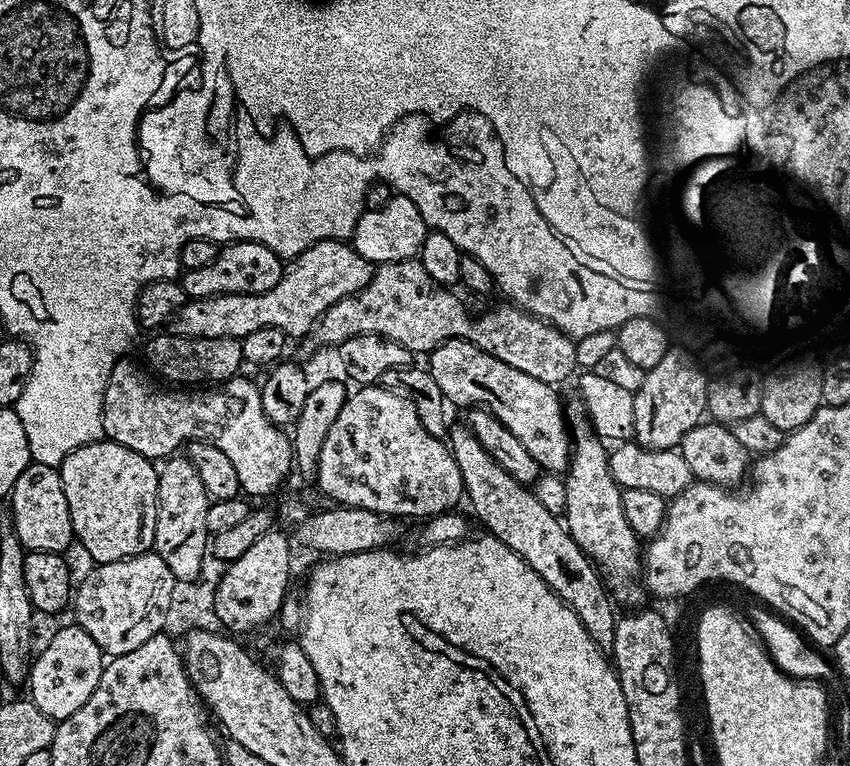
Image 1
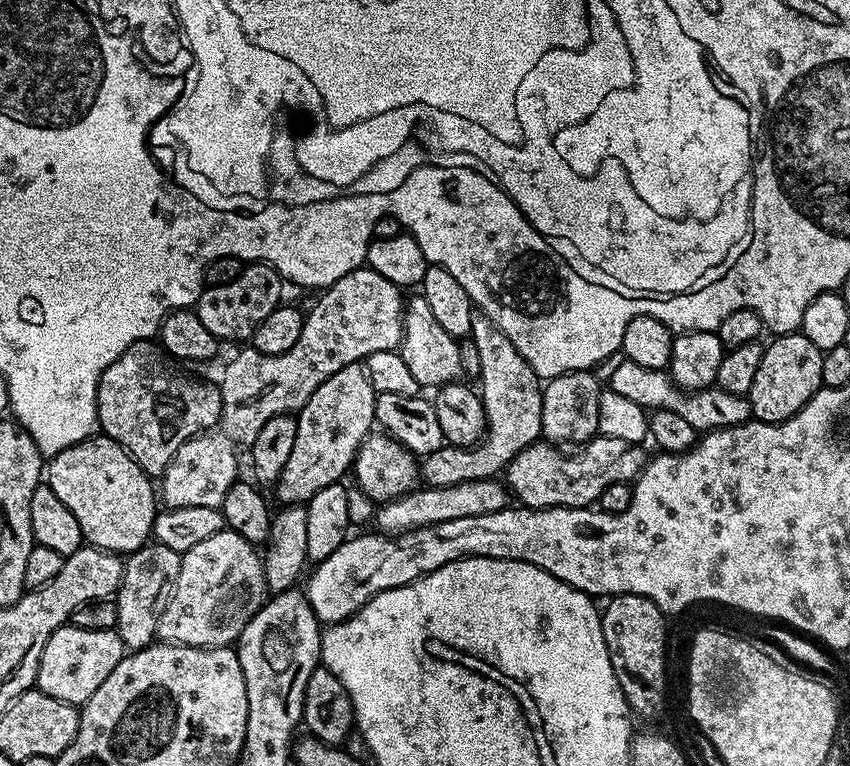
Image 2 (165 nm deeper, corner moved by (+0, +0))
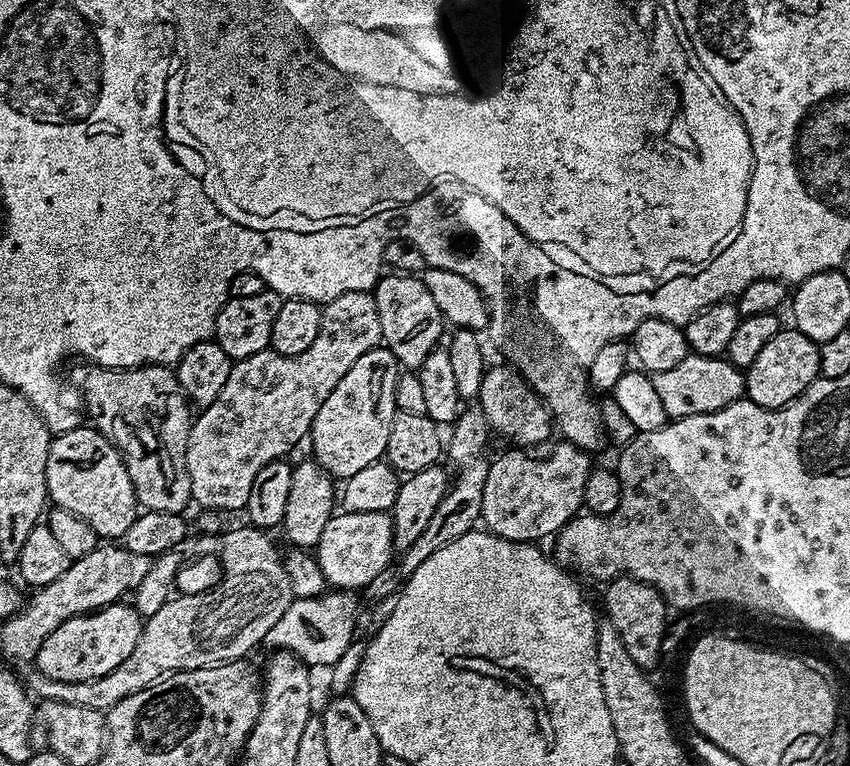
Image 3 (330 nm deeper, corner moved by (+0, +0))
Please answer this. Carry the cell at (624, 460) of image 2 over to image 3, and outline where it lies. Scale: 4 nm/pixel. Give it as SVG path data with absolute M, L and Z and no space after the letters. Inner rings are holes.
M559 442L552 449L549 450L545 456L527 456L527 451L524 450L512 450L516 452L504 452L500 457L493 459L489 466L489 474L486 477L486 486L483 491L481 517L482 524L487 531L491 532L493 536L500 536L503 540L519 540L521 542L541 542L547 538L555 537L556 533L573 519L581 511L584 503L584 491L586 490L586 478L592 472L594 467L593 457L589 453L584 452L578 446L569 444L567 442Z

